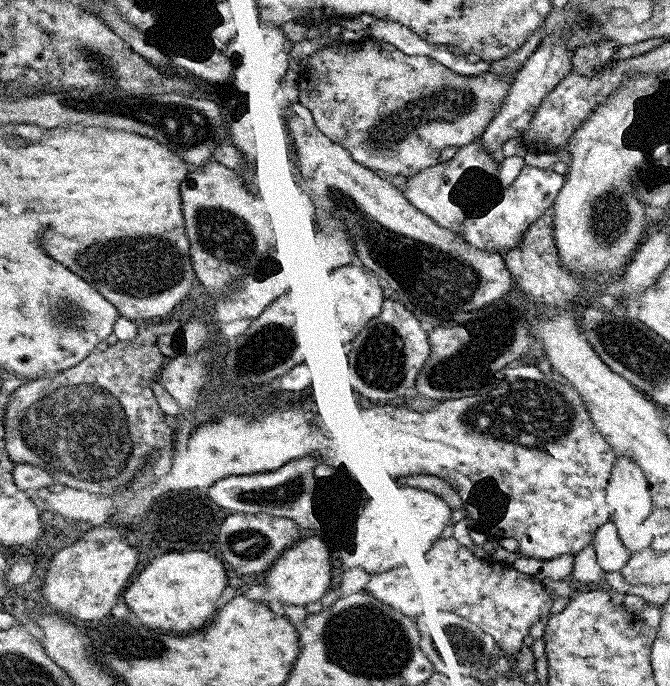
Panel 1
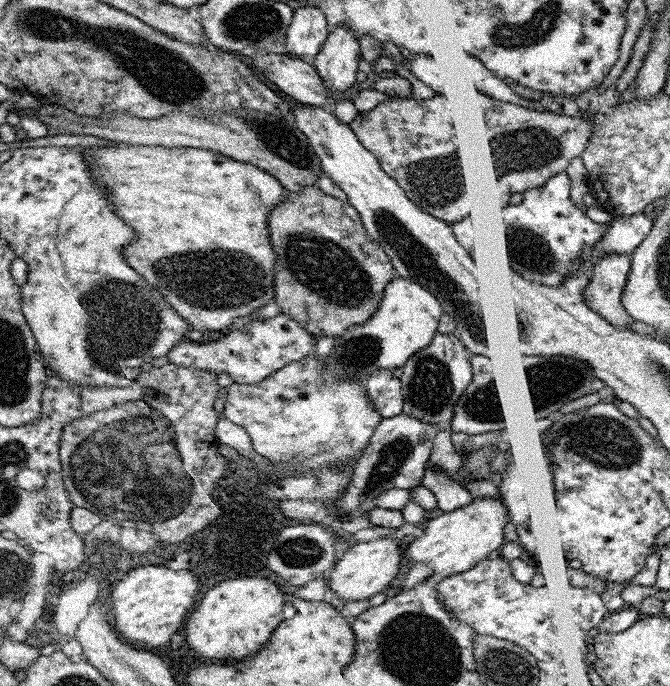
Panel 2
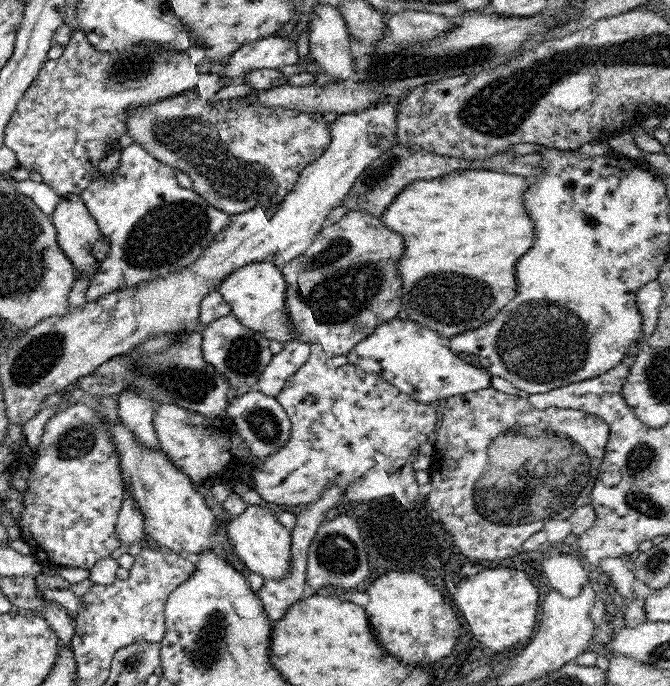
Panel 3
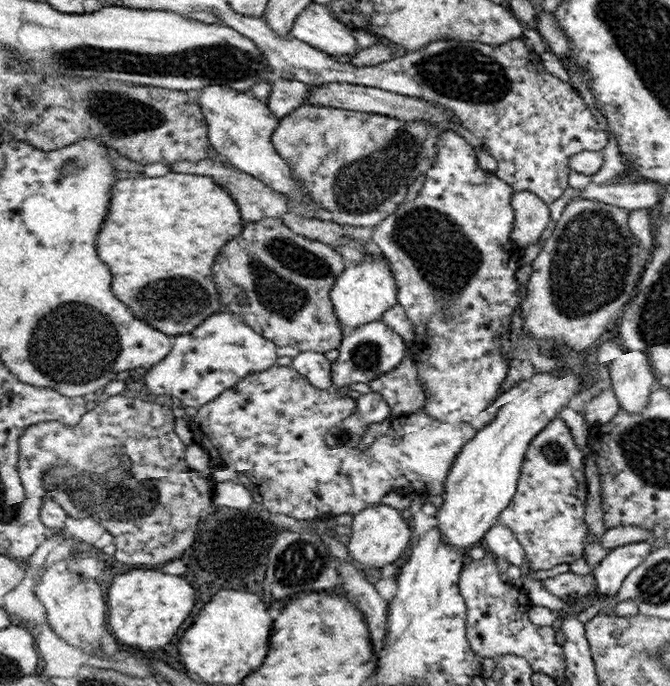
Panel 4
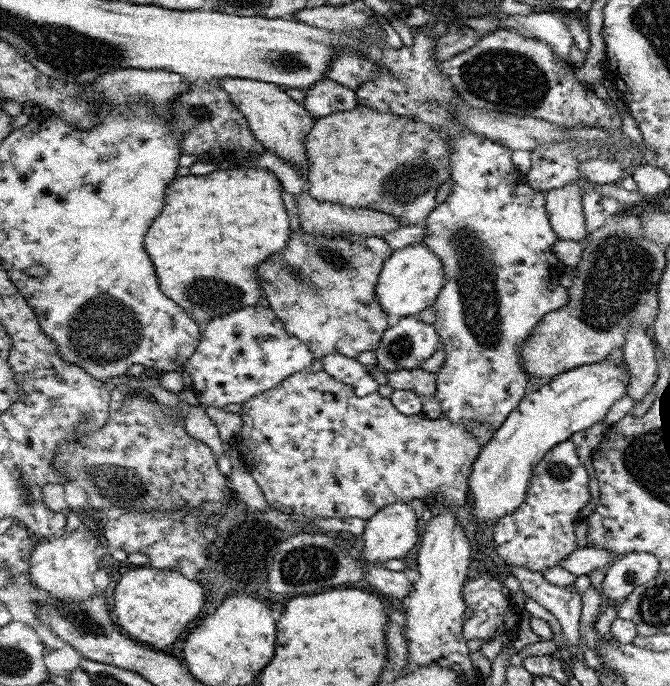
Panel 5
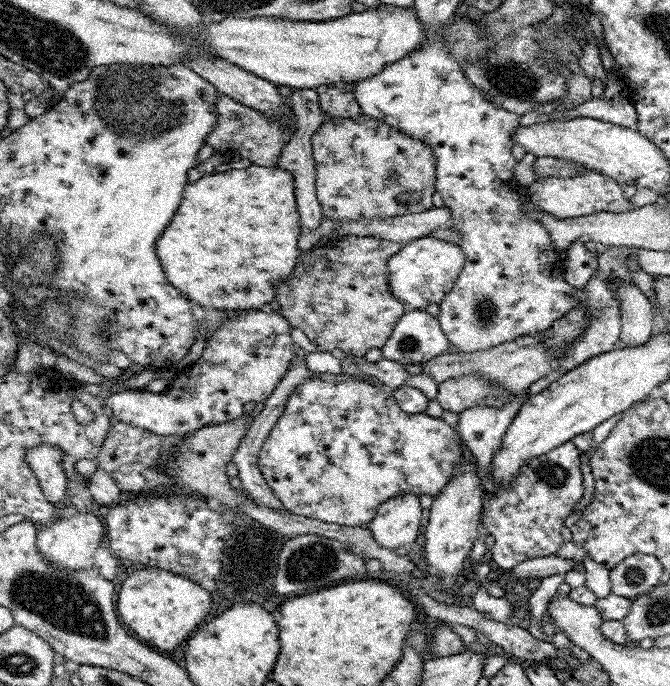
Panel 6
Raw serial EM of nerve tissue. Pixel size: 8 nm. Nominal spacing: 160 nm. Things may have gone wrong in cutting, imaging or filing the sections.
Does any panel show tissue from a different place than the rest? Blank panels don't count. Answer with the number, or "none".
none

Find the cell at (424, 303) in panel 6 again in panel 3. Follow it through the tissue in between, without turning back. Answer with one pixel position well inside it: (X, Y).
(255, 292)

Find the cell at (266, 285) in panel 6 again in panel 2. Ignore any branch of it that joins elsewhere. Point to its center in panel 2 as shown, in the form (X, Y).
(201, 212)

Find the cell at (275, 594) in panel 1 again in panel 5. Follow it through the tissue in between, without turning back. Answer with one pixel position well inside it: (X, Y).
(391, 534)

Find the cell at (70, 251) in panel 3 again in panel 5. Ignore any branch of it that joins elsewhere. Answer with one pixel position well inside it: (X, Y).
(565, 206)

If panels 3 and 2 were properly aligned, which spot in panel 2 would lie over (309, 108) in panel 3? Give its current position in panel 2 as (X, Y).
(371, 104)

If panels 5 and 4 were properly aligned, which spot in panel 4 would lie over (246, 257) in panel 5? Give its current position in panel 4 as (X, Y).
(214, 261)

